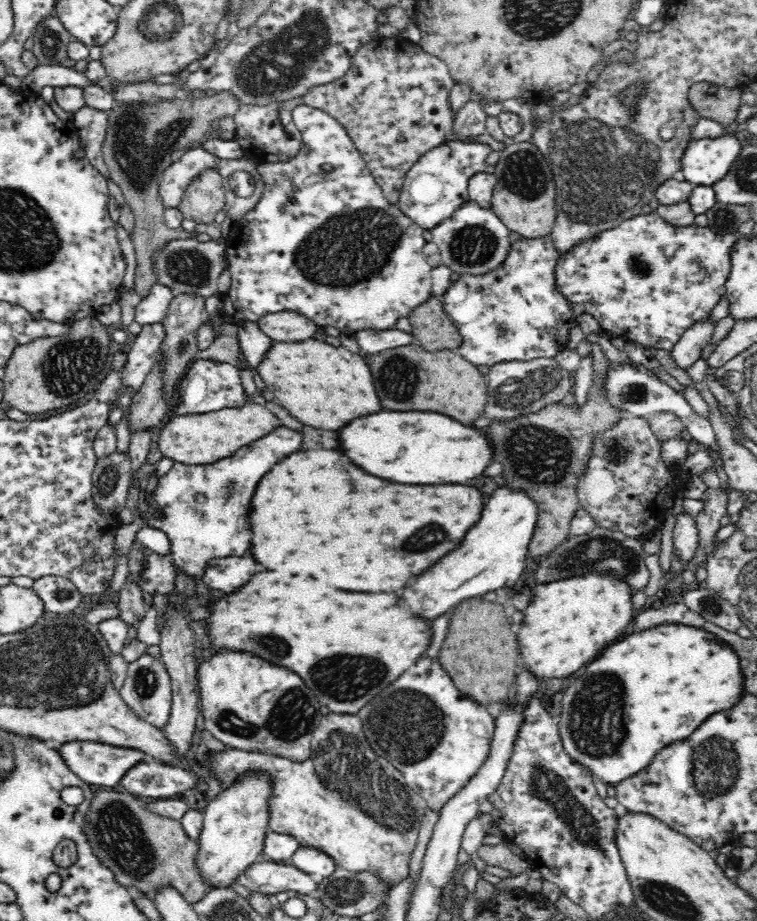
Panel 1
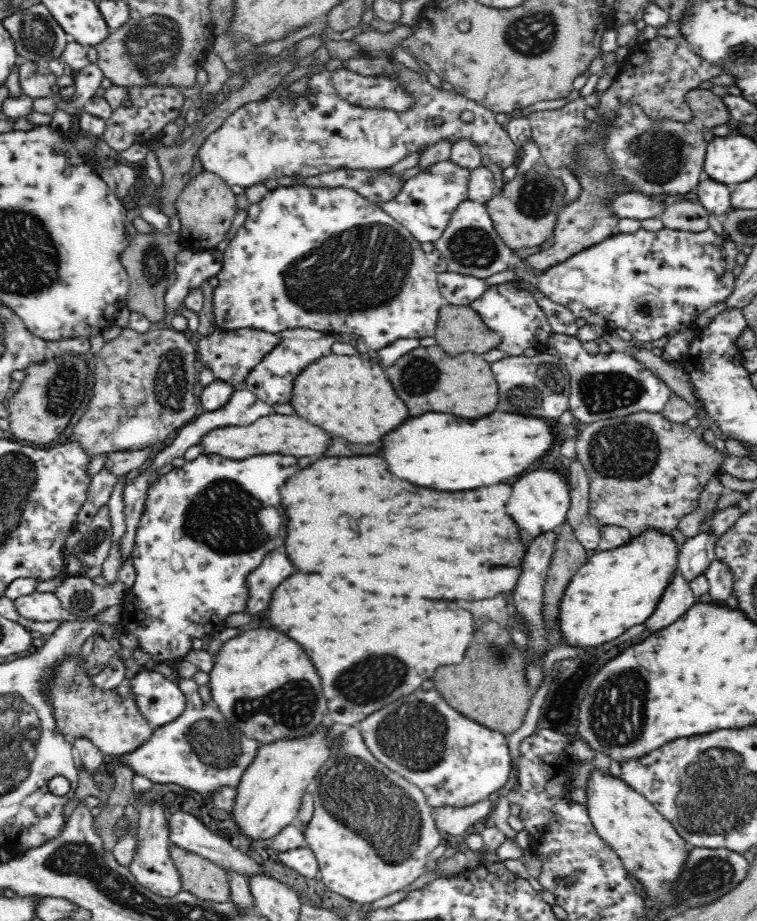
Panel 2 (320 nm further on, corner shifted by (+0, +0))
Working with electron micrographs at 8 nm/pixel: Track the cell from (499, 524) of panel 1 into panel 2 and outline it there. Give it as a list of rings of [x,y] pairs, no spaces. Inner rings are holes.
[[[536,470],[536,472],[530,472],[526,476],[522,476],[520,480],[514,482],[514,492],[508,500],[508,512],[510,516],[516,520],[516,524],[528,534],[530,540],[534,540],[536,536],[540,536],[543,532],[548,530],[555,530],[560,525],[566,523],[566,513],[570,508],[570,484],[560,474],[552,472],[552,470]]]

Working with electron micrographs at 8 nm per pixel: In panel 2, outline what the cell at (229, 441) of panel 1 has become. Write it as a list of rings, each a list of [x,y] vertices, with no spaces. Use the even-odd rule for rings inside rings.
[[[279,413],[258,418],[250,426],[226,426],[216,428],[204,436],[200,447],[206,455],[219,455],[233,460],[246,460],[252,456],[266,456],[266,454],[284,454],[284,456],[324,456],[330,444],[328,432],[318,426],[312,426],[308,420],[300,416],[288,416]]]

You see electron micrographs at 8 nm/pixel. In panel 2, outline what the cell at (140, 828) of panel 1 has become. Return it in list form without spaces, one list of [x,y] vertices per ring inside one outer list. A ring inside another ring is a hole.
[[[170,845],[170,854],[181,875],[181,888],[201,900],[226,903],[231,890],[226,870],[195,852]]]

